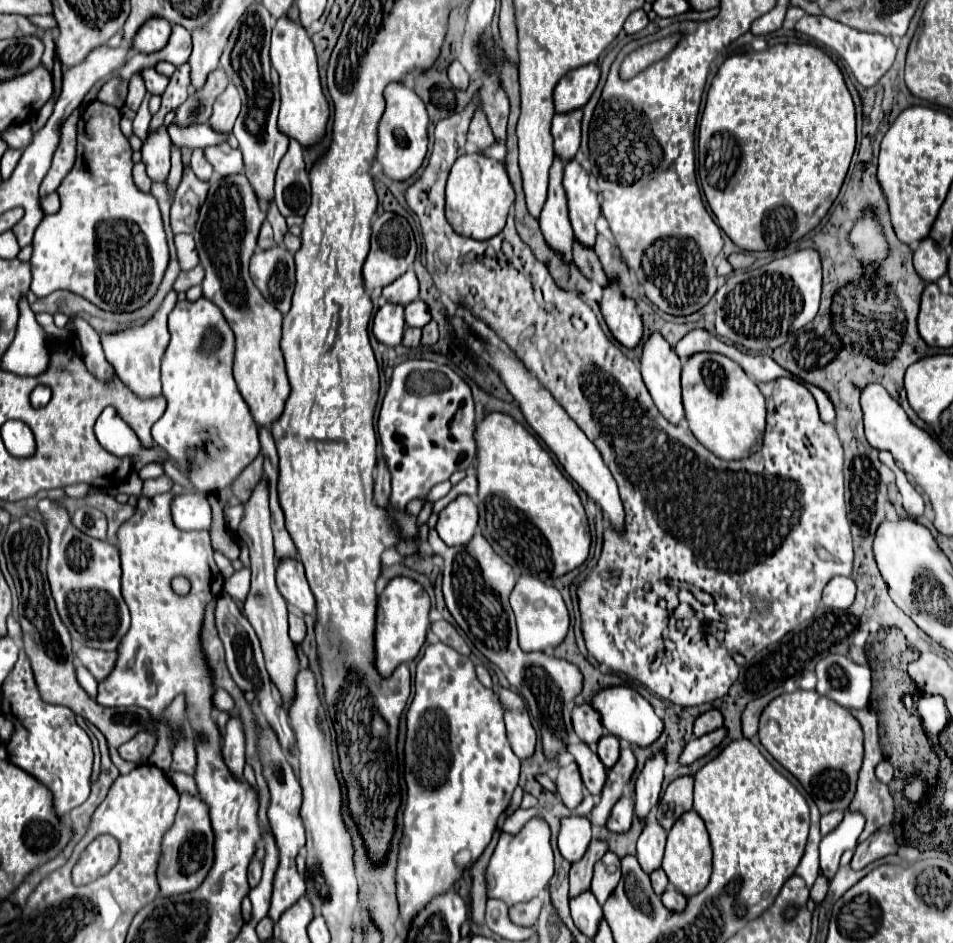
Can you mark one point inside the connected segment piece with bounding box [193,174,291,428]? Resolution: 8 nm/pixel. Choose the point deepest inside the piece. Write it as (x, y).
(226, 234)

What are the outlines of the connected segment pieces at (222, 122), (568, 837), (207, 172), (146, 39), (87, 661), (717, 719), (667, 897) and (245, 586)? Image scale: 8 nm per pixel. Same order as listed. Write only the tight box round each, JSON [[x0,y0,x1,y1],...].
[[209,84,241,136],[559,816,591,864],[191,150,213,182],[133,18,171,50],[77,648,117,682],[695,710,723,736],[663,888,687,912],[225,568,249,598]]

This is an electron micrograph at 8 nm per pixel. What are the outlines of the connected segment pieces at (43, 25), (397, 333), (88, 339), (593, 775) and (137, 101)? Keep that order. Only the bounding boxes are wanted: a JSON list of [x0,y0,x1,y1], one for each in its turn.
[[29,16,57,34],[373,304,405,346],[75,318,115,382],[567,744,607,796],[125,72,145,110]]

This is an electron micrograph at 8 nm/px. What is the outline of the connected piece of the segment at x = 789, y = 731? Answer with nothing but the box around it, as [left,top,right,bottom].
[759,690,863,814]

